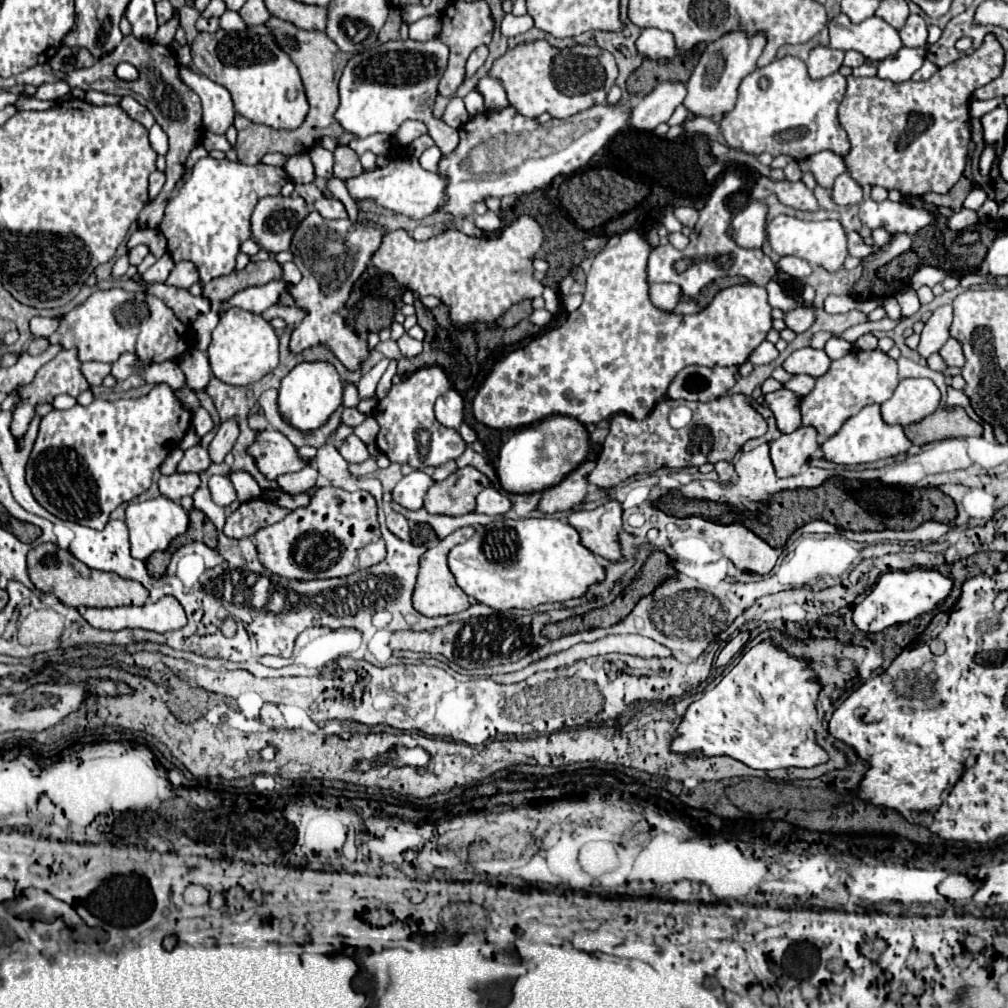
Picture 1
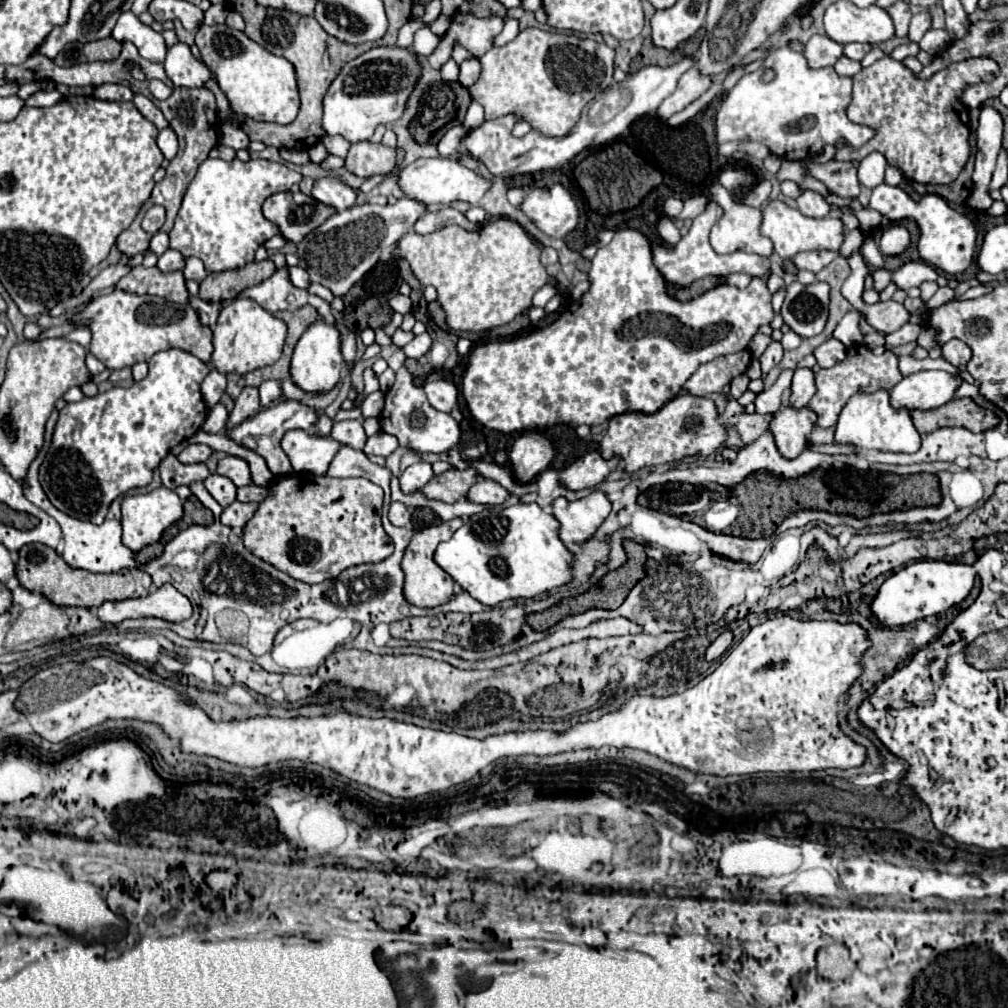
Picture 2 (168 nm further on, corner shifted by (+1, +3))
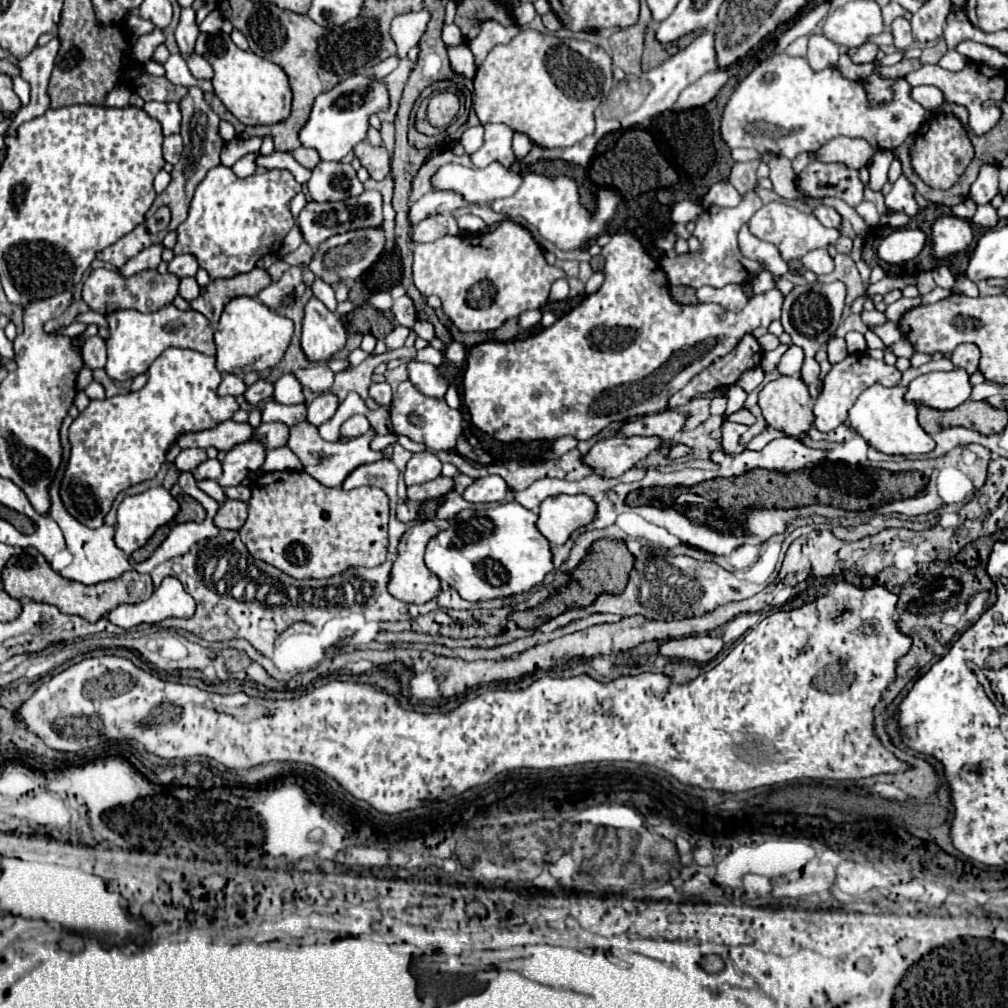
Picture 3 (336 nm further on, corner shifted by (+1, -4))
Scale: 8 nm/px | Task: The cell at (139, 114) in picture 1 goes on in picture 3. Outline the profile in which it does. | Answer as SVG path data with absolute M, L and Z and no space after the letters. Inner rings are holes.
M147 102L143 106L143 110L161 124L165 136L179 132L179 128L181 128L181 112L179 112L177 104L173 104L173 102L169 102L169 104L165 104L165 102Z

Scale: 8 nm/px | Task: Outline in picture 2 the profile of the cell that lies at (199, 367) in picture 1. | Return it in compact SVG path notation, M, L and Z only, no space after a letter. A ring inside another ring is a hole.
M211 369L211 373L205 377L205 381L201 385L205 403L207 403L209 409L219 403L221 395L225 393L225 387L227 387L227 377L223 373L219 373L217 369Z

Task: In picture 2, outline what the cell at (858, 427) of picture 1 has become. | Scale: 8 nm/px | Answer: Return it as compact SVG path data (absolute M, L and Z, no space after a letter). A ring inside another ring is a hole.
M887 389L853 395L839 415L835 441L855 447L865 447L865 449L893 451L893 453L915 453L921 447L921 435L915 429L909 411L891 407Z

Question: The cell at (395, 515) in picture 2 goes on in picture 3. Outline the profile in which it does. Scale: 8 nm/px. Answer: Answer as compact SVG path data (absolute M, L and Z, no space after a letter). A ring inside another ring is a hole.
M405 502L397 506L397 520L399 522L413 522L418 520L418 508L410 502Z

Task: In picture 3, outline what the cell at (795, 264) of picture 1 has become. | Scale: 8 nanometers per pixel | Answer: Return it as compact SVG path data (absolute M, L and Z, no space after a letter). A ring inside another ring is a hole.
M825 248L819 250L811 250L809 254L805 254L801 258L803 268L815 272L815 274L829 274L833 270L833 258L829 256L829 252Z

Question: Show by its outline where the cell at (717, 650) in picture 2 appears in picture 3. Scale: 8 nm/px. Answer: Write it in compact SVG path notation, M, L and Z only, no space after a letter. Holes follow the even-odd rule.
M707 634L687 636L687 638L669 640L659 650L663 656L669 656L669 658L685 658L697 664L707 664L723 650L723 640Z

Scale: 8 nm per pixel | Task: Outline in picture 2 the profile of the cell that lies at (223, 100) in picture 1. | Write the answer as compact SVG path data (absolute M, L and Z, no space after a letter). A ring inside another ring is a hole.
M177 43L167 51L165 71L177 87L203 87L211 71L193 57L187 43Z

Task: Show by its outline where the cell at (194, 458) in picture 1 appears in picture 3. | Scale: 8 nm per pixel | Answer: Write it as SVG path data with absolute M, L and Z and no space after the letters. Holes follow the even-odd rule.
M189 448L189 450L181 450L179 452L179 456L175 458L175 466L181 472L191 472L191 470L195 470L205 460L207 460L205 450L201 450L201 448Z

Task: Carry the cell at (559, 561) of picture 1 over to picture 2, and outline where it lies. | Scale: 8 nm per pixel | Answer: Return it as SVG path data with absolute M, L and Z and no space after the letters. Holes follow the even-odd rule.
M517 503L517 505L495 505L485 507L481 513L471 515L449 541L441 541L433 555L435 563L451 575L455 583L459 583L473 599L483 605L499 605L505 599L517 597L535 597L553 587L561 587L571 581L571 559L573 555L567 547L557 539L557 519L551 513L543 511L537 503Z

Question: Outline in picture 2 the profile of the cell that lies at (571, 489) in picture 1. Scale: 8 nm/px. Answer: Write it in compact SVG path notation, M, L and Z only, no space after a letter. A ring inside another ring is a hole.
M587 451L585 455L581 455L575 463L571 463L569 467L563 469L561 473L561 481L573 489L587 489L587 487L597 487L601 481L607 479L607 475L617 469L619 465L619 457L611 457L611 459L603 459L599 451Z

